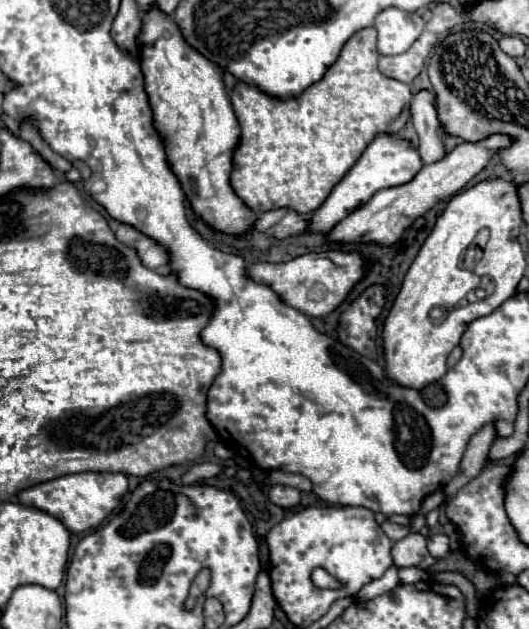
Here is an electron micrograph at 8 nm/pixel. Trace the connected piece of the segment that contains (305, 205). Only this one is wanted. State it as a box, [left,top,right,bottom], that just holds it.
[230,28,412,216]

